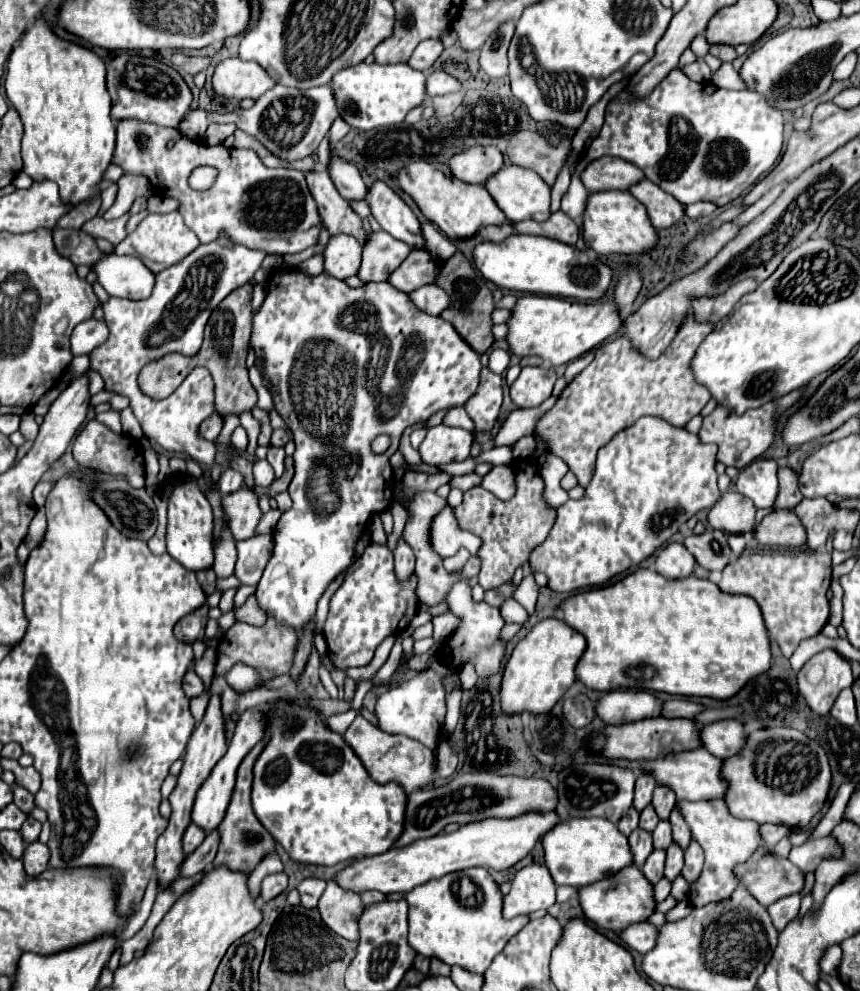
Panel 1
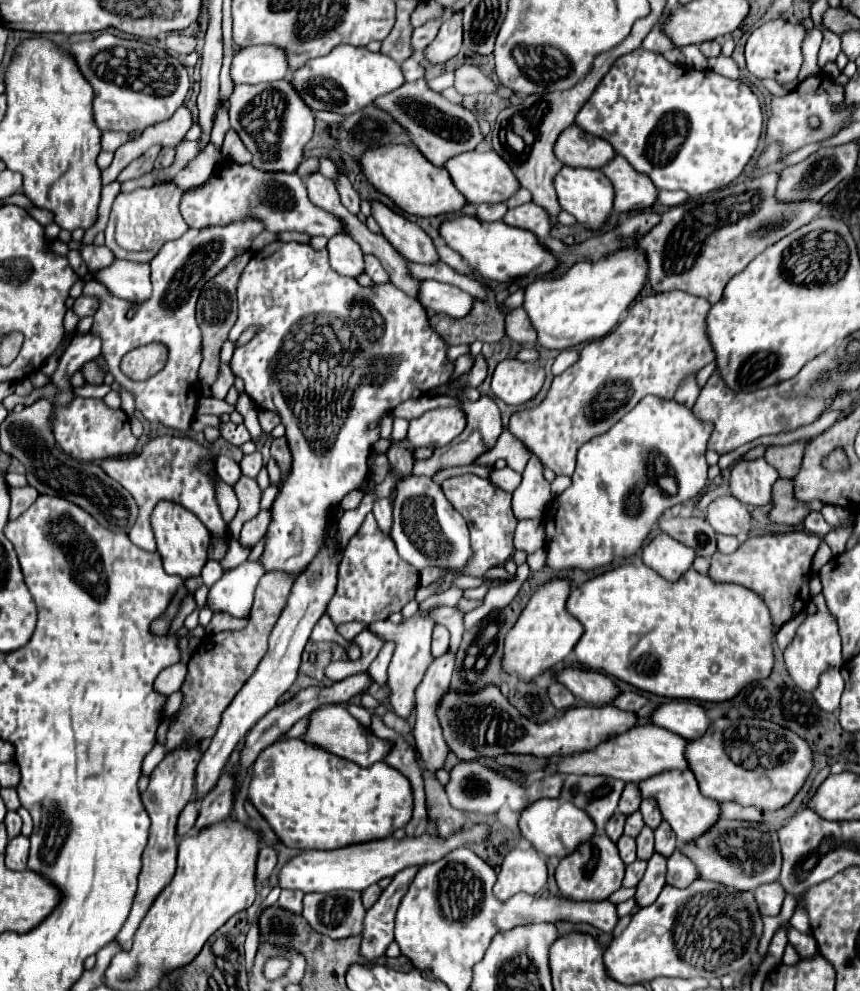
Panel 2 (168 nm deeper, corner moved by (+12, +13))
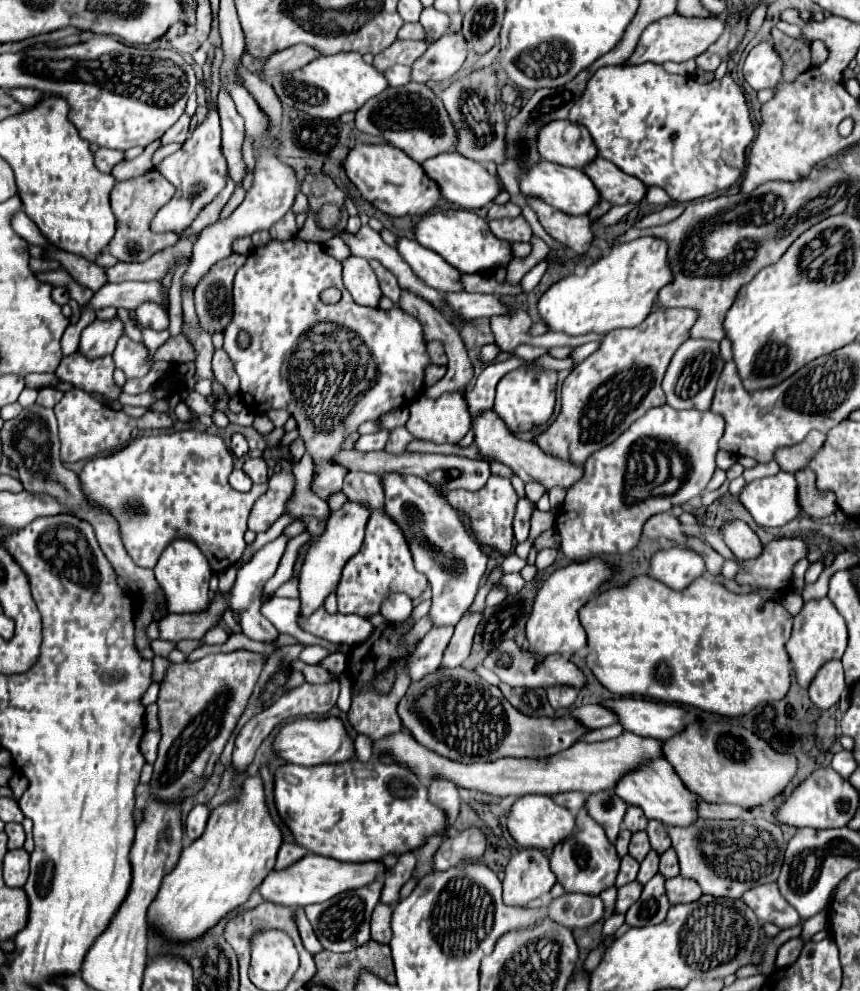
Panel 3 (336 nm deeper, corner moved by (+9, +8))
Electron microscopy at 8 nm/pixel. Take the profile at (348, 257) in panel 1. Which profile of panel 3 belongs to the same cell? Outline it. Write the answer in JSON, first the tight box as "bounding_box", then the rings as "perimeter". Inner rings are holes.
{"bounding_box":[342,256,382,308],"perimeter":[[[350,256],[348,260],[342,262],[342,266],[344,266],[344,286],[354,298],[354,302],[360,306],[378,308],[382,290],[378,286],[376,274],[372,272],[368,260]]]}

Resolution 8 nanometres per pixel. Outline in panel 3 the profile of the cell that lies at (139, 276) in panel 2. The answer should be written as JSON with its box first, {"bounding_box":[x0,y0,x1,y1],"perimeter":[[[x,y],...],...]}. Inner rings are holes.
{"bounding_box":[136,302,170,332],"perimeter":[[[144,302],[142,306],[136,308],[136,316],[138,320],[142,322],[142,326],[146,328],[152,328],[156,332],[162,332],[162,330],[168,330],[170,326],[170,318],[168,318],[168,312],[164,312],[158,304],[154,302]]]}

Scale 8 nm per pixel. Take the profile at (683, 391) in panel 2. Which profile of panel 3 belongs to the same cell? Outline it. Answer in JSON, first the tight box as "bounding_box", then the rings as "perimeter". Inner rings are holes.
{"bounding_box":[664,338,724,410],"perimeter":[[[688,338],[678,352],[672,356],[668,364],[668,372],[664,374],[664,394],[672,408],[696,408],[696,410],[708,410],[712,404],[712,396],[716,390],[716,382],[720,378],[720,372],[724,368],[724,360],[720,356],[720,342],[712,340],[700,340],[700,338]]]}

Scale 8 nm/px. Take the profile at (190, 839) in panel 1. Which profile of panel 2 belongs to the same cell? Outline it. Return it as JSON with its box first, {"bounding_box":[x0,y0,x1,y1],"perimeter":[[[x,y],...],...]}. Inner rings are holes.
{"bounding_box":[177,801,197,837],"perimeter":[[[189,801],[185,805],[185,809],[181,811],[179,815],[179,821],[177,821],[177,835],[179,837],[187,837],[195,825],[195,819],[197,819],[197,805],[195,801]]]}

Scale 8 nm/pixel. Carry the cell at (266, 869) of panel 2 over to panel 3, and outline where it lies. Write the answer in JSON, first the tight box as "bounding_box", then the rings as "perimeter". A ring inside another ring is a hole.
{"bounding_box":[276,844,308,868],"perimeter":[[[282,844],[280,852],[278,852],[278,860],[276,860],[276,868],[288,868],[290,864],[298,862],[304,854],[308,854],[306,848],[298,846],[298,844]]]}

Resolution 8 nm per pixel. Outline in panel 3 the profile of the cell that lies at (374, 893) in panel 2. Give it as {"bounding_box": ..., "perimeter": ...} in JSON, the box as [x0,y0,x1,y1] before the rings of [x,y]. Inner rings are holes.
{"bounding_box":[372,904,392,944],"perimeter":[[[378,904],[374,908],[372,914],[372,940],[380,942],[380,944],[389,944],[392,938],[392,928],[390,928],[390,920],[392,920],[392,906],[386,904]]]}

